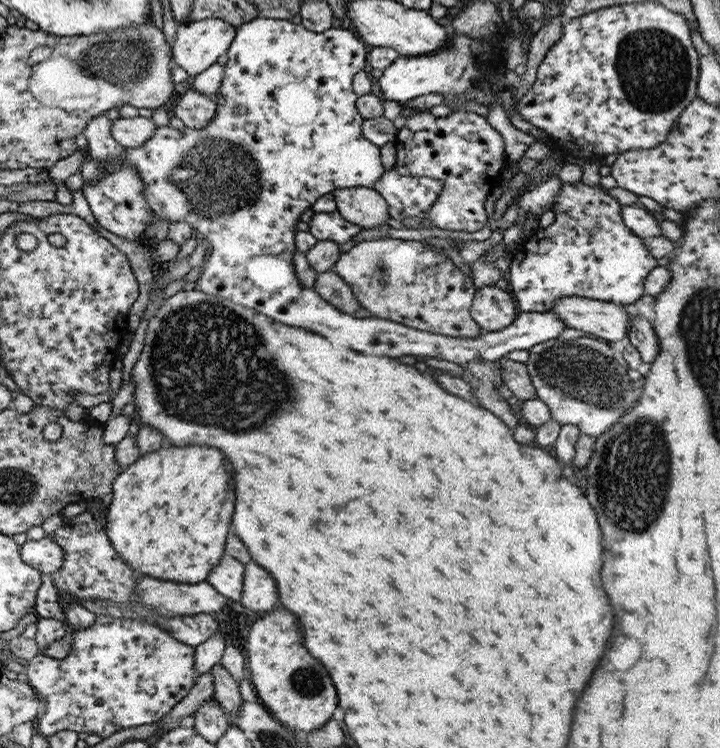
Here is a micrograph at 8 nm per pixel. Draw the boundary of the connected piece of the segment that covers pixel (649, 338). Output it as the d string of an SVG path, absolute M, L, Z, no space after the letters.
M632 303L624 305L624 309L630 315L630 326L626 332L626 341L640 351L642 362L652 362L658 352L660 352L660 343L654 333L652 324L639 312L637 306Z

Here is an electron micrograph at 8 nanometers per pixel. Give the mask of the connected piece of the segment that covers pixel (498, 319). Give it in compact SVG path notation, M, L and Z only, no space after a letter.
M494 285L477 289L470 310L484 332L498 331L510 325L518 312L513 294Z

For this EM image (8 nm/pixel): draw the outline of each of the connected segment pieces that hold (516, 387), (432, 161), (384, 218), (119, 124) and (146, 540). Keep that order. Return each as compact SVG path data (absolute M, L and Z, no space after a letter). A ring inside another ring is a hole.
M506 357L496 361L502 371L502 381L514 393L516 400L530 400L537 397L525 363L514 362Z
M452 111L444 118L433 116L431 112L414 112L414 116L406 117L404 126L397 130L394 139L396 148L396 164L393 166L399 176L428 176L444 182L444 189L439 197L422 215L408 215L401 220L404 228L418 230L424 222L430 221L432 226L442 230L464 230L464 232L478 232L485 228L488 220L486 199L493 187L501 183L500 175L509 166L503 156L504 140L502 136L487 122L484 116L472 112Z
M336 188L331 194L336 200L337 211L362 228L373 228L388 222L388 204L373 188Z
M136 116L135 118L118 118L113 122L111 136L124 148L142 147L151 140L156 126L150 118Z
M166 444L157 451L142 455L139 459L131 464L126 470L114 479L113 491L111 492L112 500L110 501L110 536L114 536L114 544L118 544L118 555L122 556L126 564L134 569L136 576L148 575L156 579L196 584L206 581L212 574L213 568L217 566L218 561L224 556L224 544L226 536L230 532L230 518L234 512L234 478L230 478L230 472L226 468L226 456L218 448L210 446L184 446Z

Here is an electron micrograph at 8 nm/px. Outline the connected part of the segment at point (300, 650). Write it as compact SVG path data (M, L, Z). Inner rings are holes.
M272 610L256 620L248 636L248 670L255 694L266 710L292 730L313 732L331 719L338 696L326 668L304 648L302 626L288 610Z

